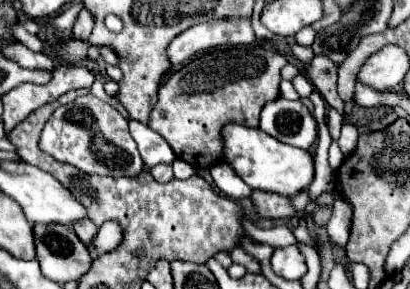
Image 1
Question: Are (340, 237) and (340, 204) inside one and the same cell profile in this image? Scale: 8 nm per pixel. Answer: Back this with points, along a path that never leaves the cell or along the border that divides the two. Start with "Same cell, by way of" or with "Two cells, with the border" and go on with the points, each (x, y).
Same cell, by way of (341, 221)

